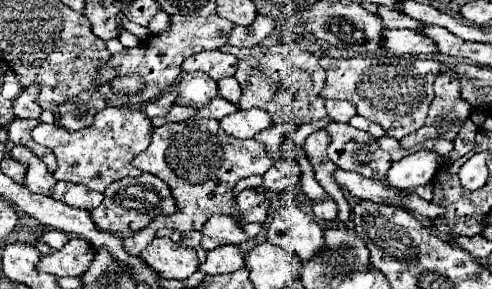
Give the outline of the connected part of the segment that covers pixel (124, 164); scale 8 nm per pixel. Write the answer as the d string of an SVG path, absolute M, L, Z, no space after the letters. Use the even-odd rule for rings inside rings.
M106 107L94 115L92 125L86 129L66 131L60 125L40 123L32 131L32 137L36 143L48 147L56 155L58 169L54 171L54 177L58 181L80 183L92 191L104 191L114 181L142 175L140 169L132 167L132 159L148 147L150 133L150 119L142 111L130 107Z

